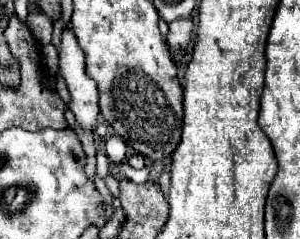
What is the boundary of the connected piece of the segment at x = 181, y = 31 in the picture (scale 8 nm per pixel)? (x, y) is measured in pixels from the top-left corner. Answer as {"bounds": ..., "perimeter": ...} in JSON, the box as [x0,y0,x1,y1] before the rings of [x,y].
{"bounds":[167,19,193,51],"perimeter":[[[177,19],[177,21],[169,23],[169,33],[167,33],[169,47],[173,51],[183,49],[191,39],[191,29],[193,29],[193,21],[191,19]]]}

